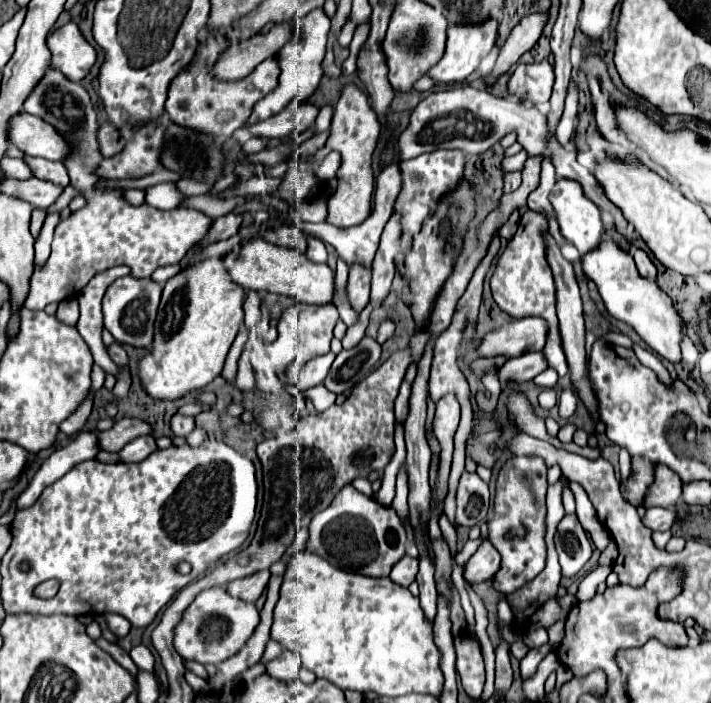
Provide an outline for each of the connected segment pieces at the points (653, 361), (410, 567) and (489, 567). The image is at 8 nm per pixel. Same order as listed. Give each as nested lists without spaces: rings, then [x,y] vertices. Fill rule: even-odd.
[[[633,344],[633,350],[635,350],[635,354],[637,354],[637,358],[643,362],[643,366],[647,366],[647,368],[651,368],[653,372],[657,372],[657,376],[661,378],[661,382],[669,382],[669,384],[673,384],[673,380],[671,380],[671,376],[669,376],[669,372],[665,370],[665,366],[659,362],[659,358],[653,354],[653,352],[649,352],[649,350],[645,350],[645,348],[641,348],[639,344]]]
[[[403,556],[403,558],[393,566],[389,578],[391,578],[393,582],[397,582],[397,584],[401,584],[401,586],[407,588],[407,586],[415,580],[417,570],[419,570],[419,562],[417,562],[417,558]]]
[[[483,542],[479,546],[479,550],[469,558],[465,570],[463,570],[463,576],[475,584],[475,582],[485,582],[489,578],[493,578],[499,570],[499,562],[501,562],[501,556],[499,552],[493,548],[491,542]]]

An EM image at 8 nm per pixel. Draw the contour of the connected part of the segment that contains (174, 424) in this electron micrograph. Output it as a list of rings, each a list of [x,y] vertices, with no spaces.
[[[175,414],[171,418],[171,428],[173,428],[175,436],[189,436],[191,430],[195,428],[195,418],[193,416],[183,416],[183,414]]]

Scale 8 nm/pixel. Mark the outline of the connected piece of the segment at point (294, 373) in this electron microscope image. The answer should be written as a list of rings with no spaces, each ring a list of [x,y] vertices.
[[[327,352],[327,354],[321,354],[321,356],[311,358],[311,360],[305,362],[303,366],[293,364],[293,366],[283,374],[283,380],[295,384],[295,386],[301,388],[301,390],[307,390],[307,388],[313,388],[313,386],[317,386],[317,384],[323,384],[323,378],[327,376],[333,358],[335,358],[335,354],[333,354],[333,352]]]

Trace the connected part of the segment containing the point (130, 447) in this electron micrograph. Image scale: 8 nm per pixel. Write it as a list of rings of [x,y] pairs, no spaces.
[[[139,436],[121,448],[121,462],[141,462],[157,450],[153,436]]]

